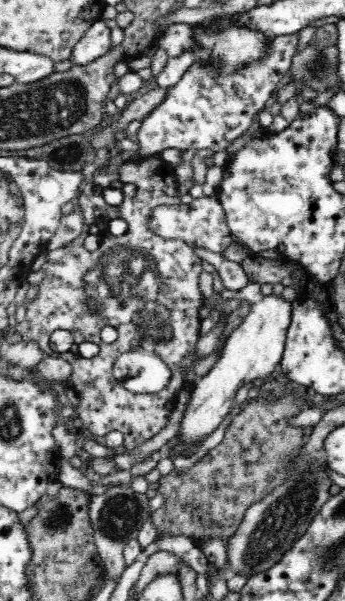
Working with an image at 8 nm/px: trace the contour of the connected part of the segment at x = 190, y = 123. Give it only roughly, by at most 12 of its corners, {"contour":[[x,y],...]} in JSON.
{"contour":[[299,31],[233,70],[194,60],[141,121],[117,177],[164,149],[226,151],[258,123],[288,69],[318,51]]}

